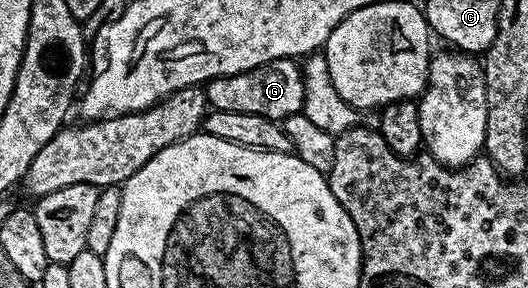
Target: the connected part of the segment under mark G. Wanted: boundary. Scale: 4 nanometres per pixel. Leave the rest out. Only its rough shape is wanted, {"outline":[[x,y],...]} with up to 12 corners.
{"outline":[[283,57],[207,82],[215,112],[283,119],[304,107],[304,75]]}

